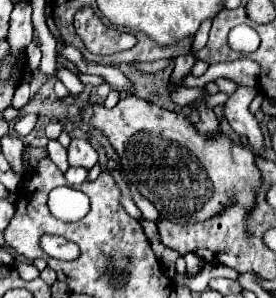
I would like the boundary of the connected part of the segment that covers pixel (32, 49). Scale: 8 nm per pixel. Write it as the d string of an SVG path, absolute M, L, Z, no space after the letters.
M33 38L31 44L27 47L27 63L31 70L37 70L41 62L41 50L37 46L37 40Z

